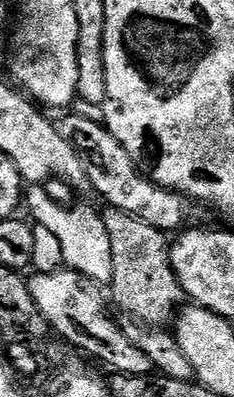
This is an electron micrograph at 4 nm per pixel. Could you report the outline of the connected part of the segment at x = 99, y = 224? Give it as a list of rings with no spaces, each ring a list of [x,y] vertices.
[[[33,185],[27,191],[27,207],[33,214],[32,222],[39,227],[51,229],[59,245],[63,249],[65,267],[71,271],[77,271],[80,275],[86,275],[99,285],[109,285],[112,281],[112,255],[111,242],[102,219],[102,212],[93,207],[64,207],[56,203],[45,192],[46,188],[41,185]]]

